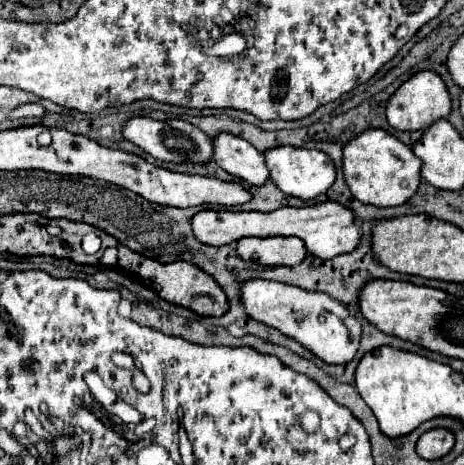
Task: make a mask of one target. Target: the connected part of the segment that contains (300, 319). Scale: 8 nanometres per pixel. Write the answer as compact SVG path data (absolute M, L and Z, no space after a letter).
M249 279L239 287L239 301L249 319L279 329L283 335L299 341L325 363L349 363L357 353L361 323L349 315L343 303L331 299L327 293L307 291L279 281Z

